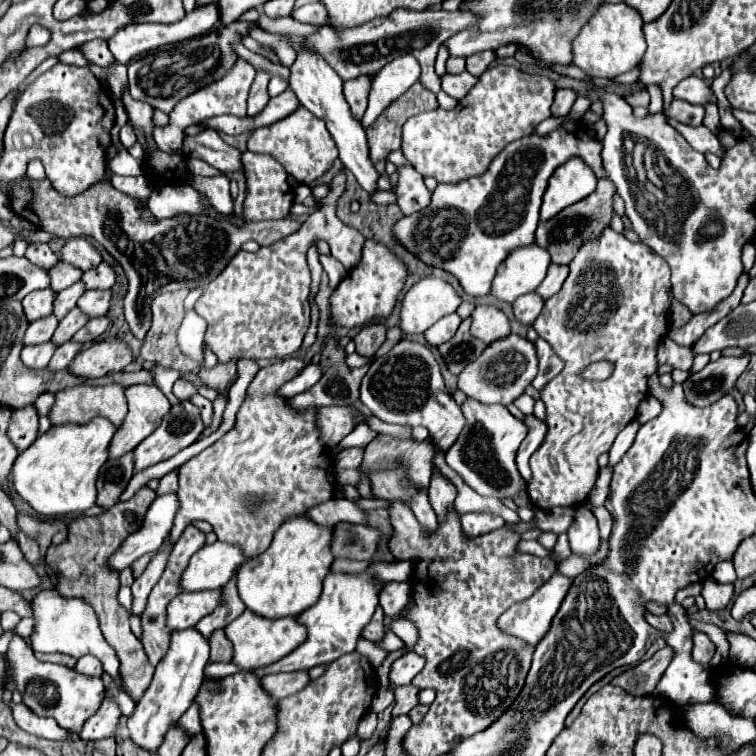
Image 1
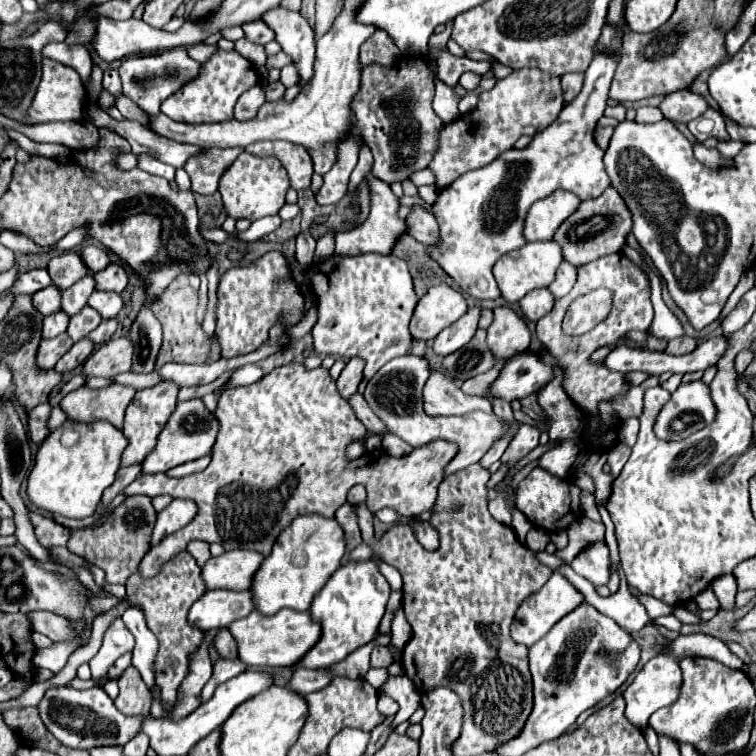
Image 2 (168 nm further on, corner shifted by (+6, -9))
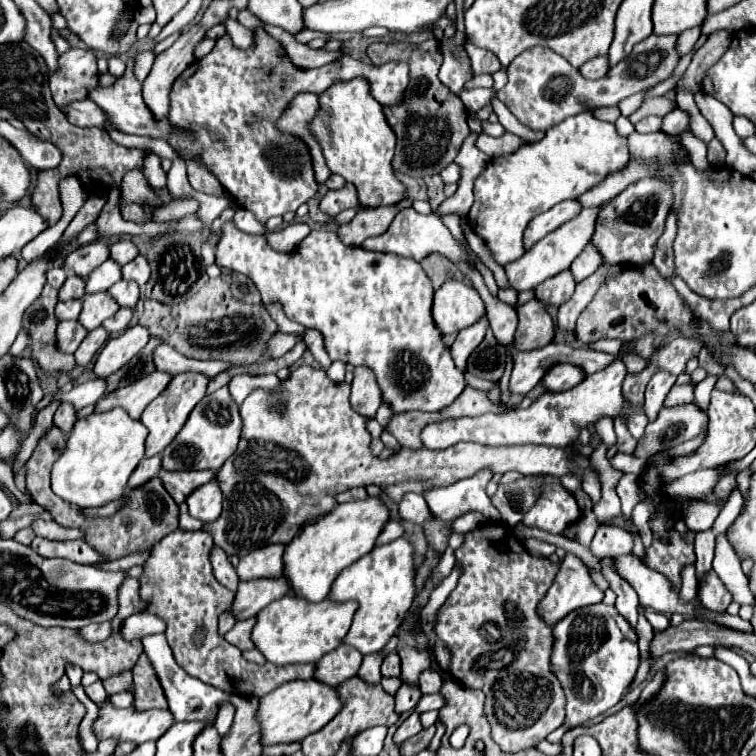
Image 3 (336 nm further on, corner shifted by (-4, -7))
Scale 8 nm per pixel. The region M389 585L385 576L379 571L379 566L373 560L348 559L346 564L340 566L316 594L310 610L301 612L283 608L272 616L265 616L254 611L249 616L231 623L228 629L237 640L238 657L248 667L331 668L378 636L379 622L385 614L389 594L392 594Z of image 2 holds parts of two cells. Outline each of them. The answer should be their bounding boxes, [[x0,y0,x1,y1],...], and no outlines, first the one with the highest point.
[[294,559,392,669],[228,608,322,667]]

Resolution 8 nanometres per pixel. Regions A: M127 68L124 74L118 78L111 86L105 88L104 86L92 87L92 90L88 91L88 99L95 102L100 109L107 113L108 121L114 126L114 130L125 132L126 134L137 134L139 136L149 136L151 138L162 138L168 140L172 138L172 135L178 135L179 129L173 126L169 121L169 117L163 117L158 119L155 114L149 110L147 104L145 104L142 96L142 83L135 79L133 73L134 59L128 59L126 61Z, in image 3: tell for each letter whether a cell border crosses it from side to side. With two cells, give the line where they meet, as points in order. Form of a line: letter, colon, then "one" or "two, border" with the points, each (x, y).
A: one

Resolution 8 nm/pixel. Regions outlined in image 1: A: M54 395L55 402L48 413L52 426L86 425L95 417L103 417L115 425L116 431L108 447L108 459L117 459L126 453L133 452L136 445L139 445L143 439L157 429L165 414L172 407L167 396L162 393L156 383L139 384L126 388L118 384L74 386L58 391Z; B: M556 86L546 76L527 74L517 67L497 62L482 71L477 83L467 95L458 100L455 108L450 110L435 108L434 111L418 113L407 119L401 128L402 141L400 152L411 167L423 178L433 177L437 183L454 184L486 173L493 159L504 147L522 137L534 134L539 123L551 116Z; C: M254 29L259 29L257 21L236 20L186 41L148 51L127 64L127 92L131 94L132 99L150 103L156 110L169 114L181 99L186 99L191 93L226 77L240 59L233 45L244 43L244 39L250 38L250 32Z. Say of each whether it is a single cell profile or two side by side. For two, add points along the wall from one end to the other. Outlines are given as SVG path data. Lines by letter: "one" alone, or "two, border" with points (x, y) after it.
A: two, border (125, 388), (123, 393), (127, 404), (127, 412), (115, 427)
B: one
C: one

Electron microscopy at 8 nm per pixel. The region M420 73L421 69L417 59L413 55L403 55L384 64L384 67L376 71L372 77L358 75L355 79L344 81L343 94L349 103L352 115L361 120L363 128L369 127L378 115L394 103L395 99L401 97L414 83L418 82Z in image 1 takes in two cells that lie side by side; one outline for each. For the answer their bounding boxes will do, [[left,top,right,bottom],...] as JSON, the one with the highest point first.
[[361,55,420,127],[343,75,372,120]]

